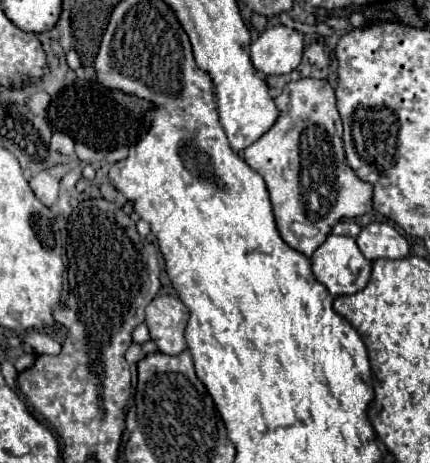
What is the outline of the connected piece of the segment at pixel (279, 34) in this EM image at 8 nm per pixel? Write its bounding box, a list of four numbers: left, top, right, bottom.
[251,27,303,75]

